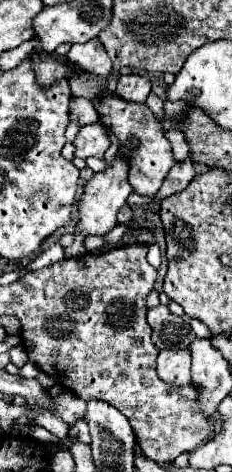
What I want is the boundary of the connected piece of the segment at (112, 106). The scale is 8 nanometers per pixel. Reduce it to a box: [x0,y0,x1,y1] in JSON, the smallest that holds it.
[96,95,176,197]

